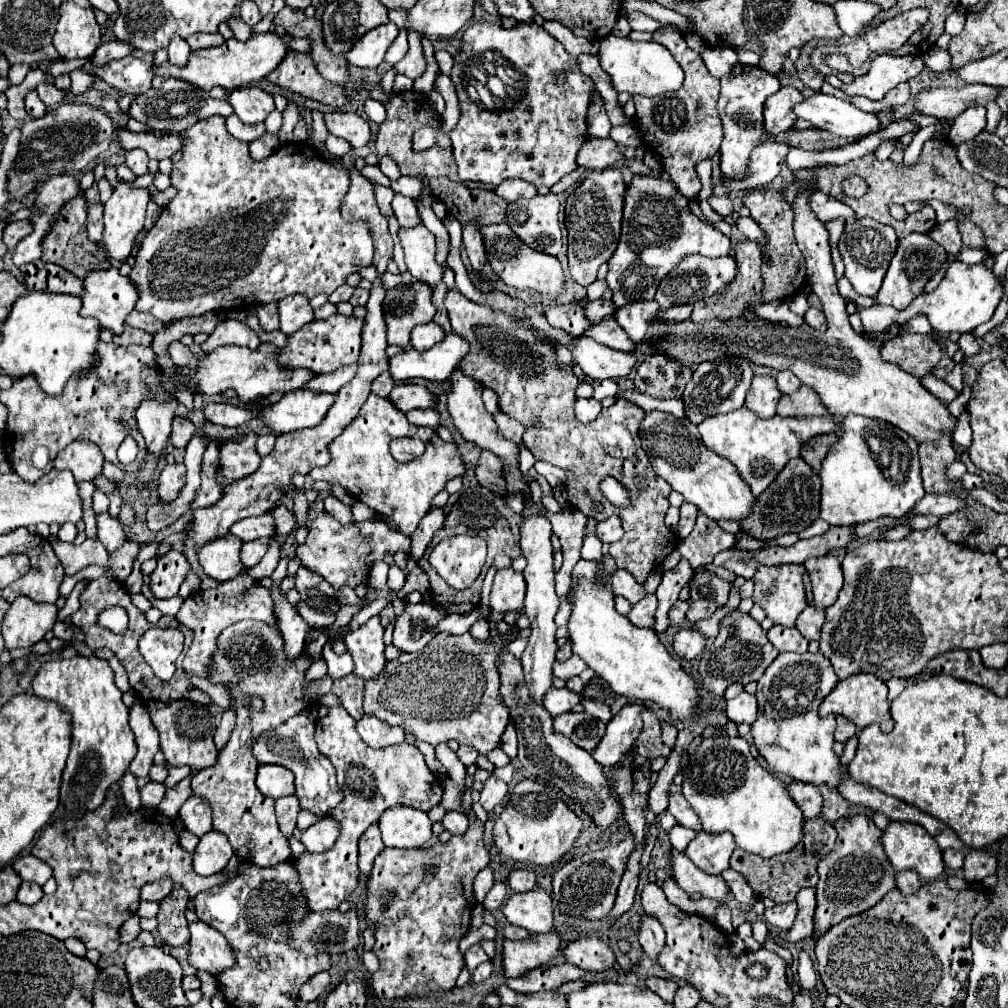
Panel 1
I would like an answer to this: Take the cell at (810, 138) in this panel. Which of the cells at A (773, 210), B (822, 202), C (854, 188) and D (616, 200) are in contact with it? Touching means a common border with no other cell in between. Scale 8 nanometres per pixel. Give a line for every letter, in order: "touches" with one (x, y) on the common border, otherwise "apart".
A: apart
B: apart
C: apart
D: apart

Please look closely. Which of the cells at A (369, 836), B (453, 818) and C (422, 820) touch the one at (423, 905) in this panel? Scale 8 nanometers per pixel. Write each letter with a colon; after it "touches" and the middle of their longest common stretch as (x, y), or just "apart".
A: touches (374, 860)
B: touches (462, 832)
C: touches (408, 849)

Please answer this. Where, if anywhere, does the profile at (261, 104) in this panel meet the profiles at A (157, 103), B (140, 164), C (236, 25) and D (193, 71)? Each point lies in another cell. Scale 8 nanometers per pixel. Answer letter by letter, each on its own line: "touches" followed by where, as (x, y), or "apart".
A: touches (230, 105)
B: apart
C: apart
D: touches (243, 86)

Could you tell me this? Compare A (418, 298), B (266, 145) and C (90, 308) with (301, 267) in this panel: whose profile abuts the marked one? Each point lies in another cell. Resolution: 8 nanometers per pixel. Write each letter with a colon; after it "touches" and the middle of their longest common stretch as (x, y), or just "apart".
A: apart
B: touches (264, 158)
C: touches (138, 289)

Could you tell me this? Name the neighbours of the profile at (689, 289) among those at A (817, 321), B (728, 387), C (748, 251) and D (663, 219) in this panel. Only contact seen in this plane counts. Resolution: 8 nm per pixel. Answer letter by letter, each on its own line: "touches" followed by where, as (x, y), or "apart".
A: apart
B: apart
C: touches (727, 287)
D: touches (682, 261)

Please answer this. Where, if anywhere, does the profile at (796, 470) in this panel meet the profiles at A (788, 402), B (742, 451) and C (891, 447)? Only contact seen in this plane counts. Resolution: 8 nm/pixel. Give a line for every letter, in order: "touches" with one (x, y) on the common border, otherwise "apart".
A: apart
B: touches (778, 474)
C: touches (820, 493)

